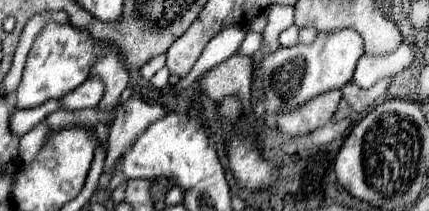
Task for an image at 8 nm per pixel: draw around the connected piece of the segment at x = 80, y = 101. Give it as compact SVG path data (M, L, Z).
M90 76L80 88L72 90L68 96L62 98L62 106L68 110L80 110L80 108L94 108L100 104L104 94L104 84L98 76Z

